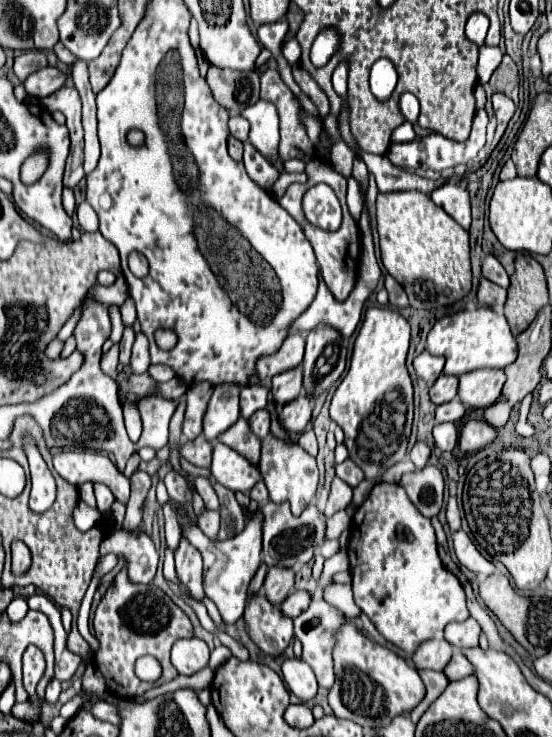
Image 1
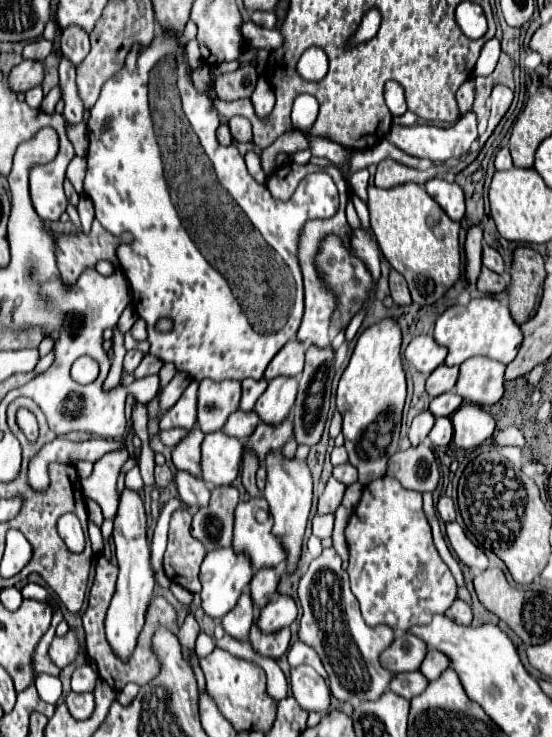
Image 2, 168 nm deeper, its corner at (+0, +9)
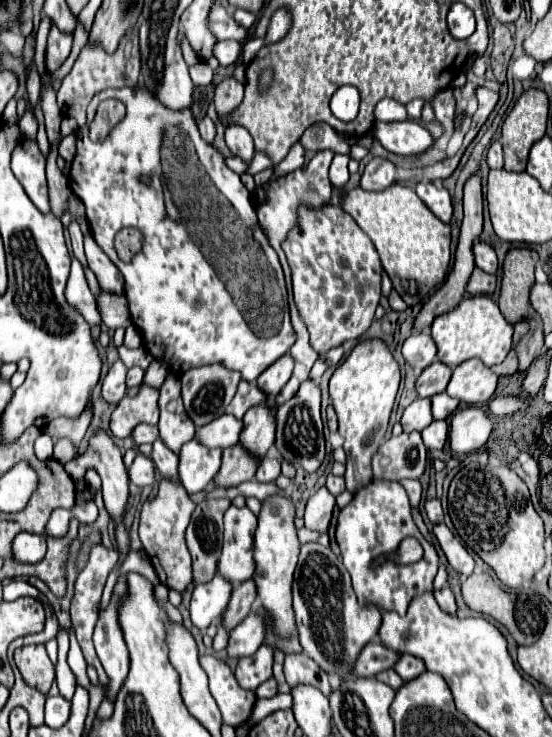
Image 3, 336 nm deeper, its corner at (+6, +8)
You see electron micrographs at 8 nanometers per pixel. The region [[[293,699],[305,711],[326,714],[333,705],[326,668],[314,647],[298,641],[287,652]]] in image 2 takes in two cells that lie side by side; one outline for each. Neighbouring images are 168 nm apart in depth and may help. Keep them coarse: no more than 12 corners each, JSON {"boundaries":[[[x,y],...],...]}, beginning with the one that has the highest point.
{"boundaries":[[[299,640],[289,647],[290,668],[303,664],[327,678],[314,647]],[[308,665],[290,668],[289,688],[305,711],[333,705],[329,682]]]}

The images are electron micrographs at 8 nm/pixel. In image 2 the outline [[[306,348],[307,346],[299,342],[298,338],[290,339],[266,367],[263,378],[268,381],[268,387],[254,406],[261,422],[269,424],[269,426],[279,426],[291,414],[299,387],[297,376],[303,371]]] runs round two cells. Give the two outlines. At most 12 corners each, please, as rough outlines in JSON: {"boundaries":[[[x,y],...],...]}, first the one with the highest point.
{"boundaries":[[[290,339],[266,367],[263,378],[297,377],[306,345]],[[278,376],[256,402],[261,422],[279,426],[291,414],[299,381]]]}

